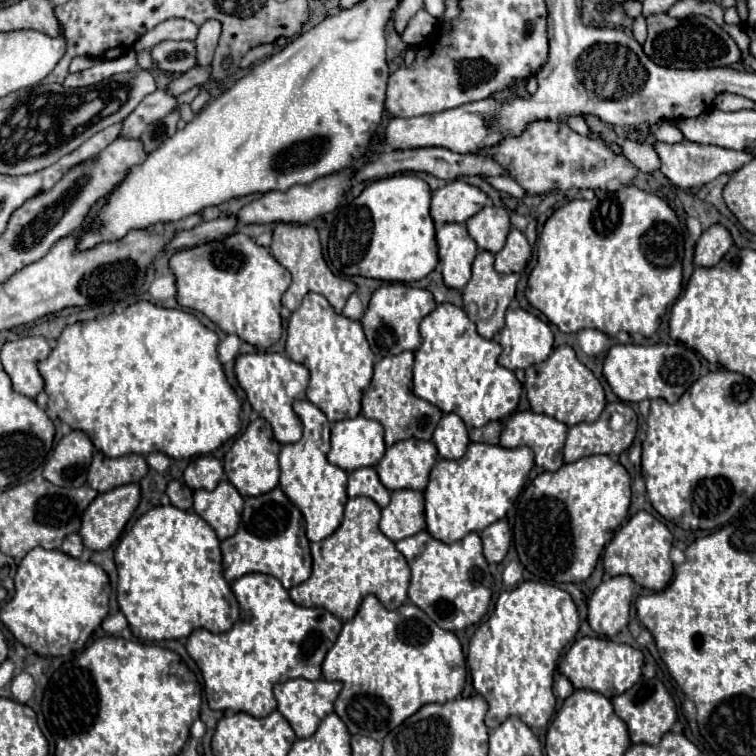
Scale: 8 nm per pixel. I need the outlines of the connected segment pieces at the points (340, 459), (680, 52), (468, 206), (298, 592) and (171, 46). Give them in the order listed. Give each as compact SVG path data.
M363 414L357 418L345 418L331 428L331 450L327 460L347 472L375 466L385 452L383 428L377 420L369 420Z
M667 14L647 16L647 40L643 42L643 52L657 64L667 68L715 68L731 66L741 60L741 52L733 38L723 32L707 16L689 16L683 20L671 18Z
M455 180L433 192L431 218L437 224L445 224L445 222L463 224L473 214L477 214L485 206L485 202L487 196L479 188Z
M349 498L341 526L325 540L311 544L313 572L309 580L289 590L291 600L299 606L325 608L341 622L351 620L363 598L375 594L389 610L397 610L407 600L409 566L405 556L395 550L395 544L379 530L381 508L371 498Z
M189 40L161 42L151 50L151 56L161 70L173 74L185 74L197 66L197 48Z

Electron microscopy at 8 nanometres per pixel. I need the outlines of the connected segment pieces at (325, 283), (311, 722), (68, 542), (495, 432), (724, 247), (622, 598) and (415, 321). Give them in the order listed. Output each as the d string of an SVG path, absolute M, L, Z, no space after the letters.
M279 222L275 226L275 230L273 230L273 242L271 242L269 250L271 250L273 258L281 266L285 266L291 272L291 276L293 276L291 286L283 294L283 306L285 308L289 308L293 312L301 304L301 300L303 300L303 296L307 292L317 292L317 294L321 294L321 296L325 296L329 300L329 304L335 308L337 314L341 314L347 298L355 292L355 284L335 276L327 268L327 264L323 260L323 254L321 254L319 234L317 234L317 230L313 226L307 226L307 224L297 226L297 224L283 224L283 222Z
M299 678L299 680L287 680L287 682L277 684L273 688L275 698L277 698L277 710L291 724L291 728L297 734L297 738L309 738L317 730L321 718L325 718L333 710L333 702L339 696L341 686L343 686L341 682L329 682L329 680L323 680L323 678L315 680L315 682L303 680L303 678Z
M69 534L63 544L61 544L61 552L73 556L73 558L79 558L81 552L83 552L83 540L79 534Z
M489 422L481 428L469 430L469 440L483 444L499 444L499 434L501 434L501 422Z
M711 226L701 234L699 242L695 244L693 264L703 268L717 266L725 252L731 248L731 244L731 234L723 226Z
M631 576L607 578L599 584L589 600L589 626L595 634L613 638L629 622L631 594L633 594Z
M383 284L381 288L377 288L371 296L365 316L361 318L371 350L377 356L395 356L405 350L411 350L411 352L417 350L423 340L419 332L419 322L435 306L437 304L433 300L433 294L423 288L413 288L409 284Z

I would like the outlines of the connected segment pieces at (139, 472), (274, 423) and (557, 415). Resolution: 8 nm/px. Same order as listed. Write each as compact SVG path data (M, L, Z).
M101 452L93 454L87 482L97 492L109 492L117 486L139 482L147 474L147 460L139 454L127 454L121 458L107 458Z
M271 352L271 354L241 354L235 360L235 376L237 376L239 386L245 390L251 408L271 424L273 436L281 444L297 442L303 434L303 428L291 406L295 400L305 397L309 382L309 370L303 364L297 364L291 358L287 358L283 354L275 354L275 352Z
M559 346L549 354L549 360L533 364L525 370L525 390L535 414L547 414L565 426L595 422L605 408L605 392L589 368L585 368L571 346Z

